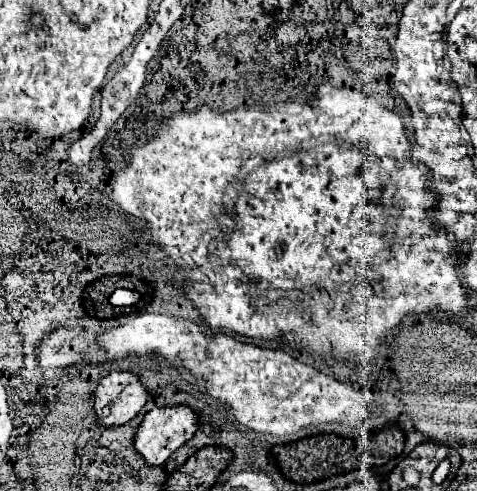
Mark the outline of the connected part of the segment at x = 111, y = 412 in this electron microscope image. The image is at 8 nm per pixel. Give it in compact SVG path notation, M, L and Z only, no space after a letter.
M111 371L95 387L95 415L101 427L119 427L131 421L147 401L139 377L127 371Z

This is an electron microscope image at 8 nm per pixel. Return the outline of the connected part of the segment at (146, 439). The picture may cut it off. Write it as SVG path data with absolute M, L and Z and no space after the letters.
M179 405L179 407L155 407L151 409L145 419L141 421L141 425L137 427L135 435L133 435L133 447L135 451L145 459L147 465L151 467L159 467L163 465L169 455L179 449L185 441L189 441L193 437L193 433L197 431L197 413L193 413L187 405Z

